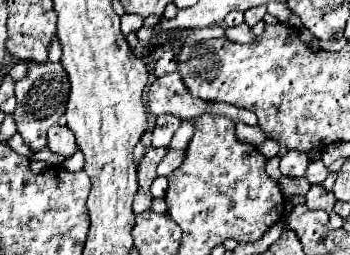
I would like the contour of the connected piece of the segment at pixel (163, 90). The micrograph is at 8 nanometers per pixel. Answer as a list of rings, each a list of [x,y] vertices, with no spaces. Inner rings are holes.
[[[177,71],[155,79],[155,83],[149,85],[147,99],[149,99],[151,115],[171,113],[171,115],[177,115],[179,119],[193,121],[203,113],[213,113],[213,115],[227,115],[235,123],[243,121],[247,125],[257,125],[257,115],[253,111],[237,109],[229,103],[207,103],[203,99],[189,95],[189,89],[185,87]]]

